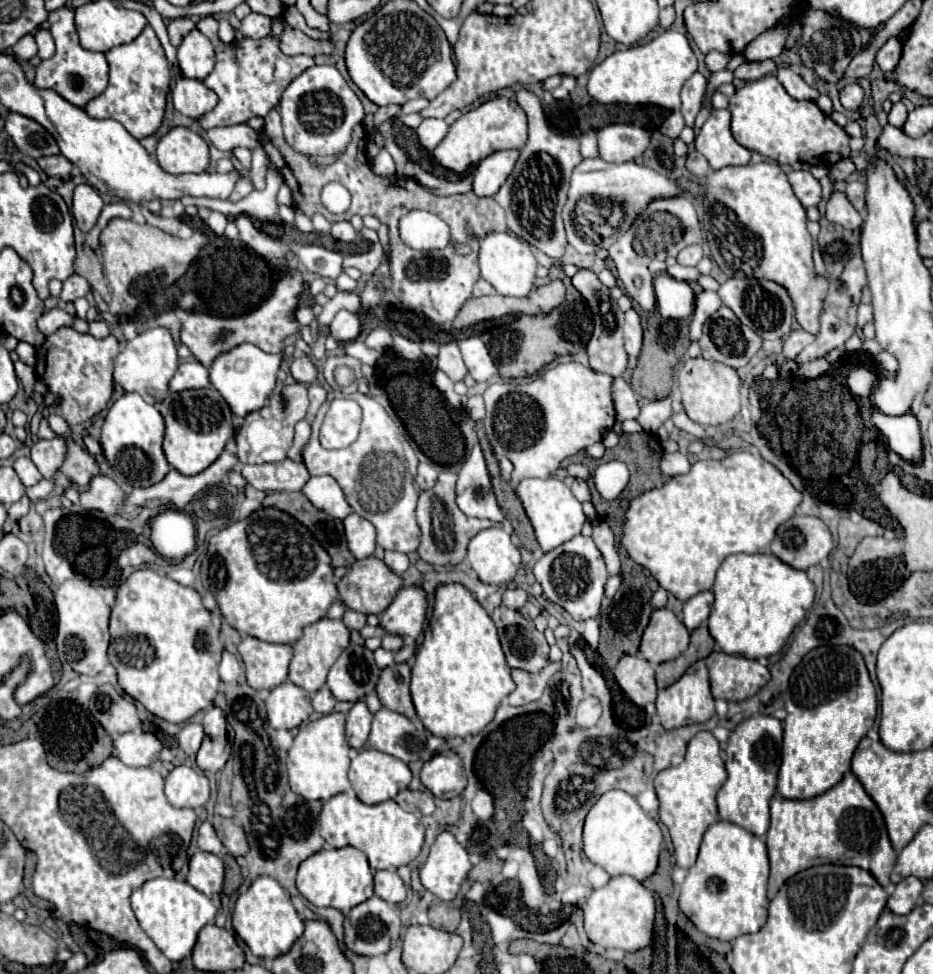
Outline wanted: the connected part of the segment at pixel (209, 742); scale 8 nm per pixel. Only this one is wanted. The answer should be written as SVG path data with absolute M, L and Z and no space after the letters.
M206 737L202 741L202 747L198 751L198 757L196 757L196 763L202 771L220 771L226 761L230 757L230 743L228 741L220 741L220 739L212 739L212 737Z

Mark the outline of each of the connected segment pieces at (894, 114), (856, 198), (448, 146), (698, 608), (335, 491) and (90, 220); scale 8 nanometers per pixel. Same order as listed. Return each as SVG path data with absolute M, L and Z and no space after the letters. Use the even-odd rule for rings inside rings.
M900 101L900 103L894 103L892 111L888 113L888 121L890 121L890 125L894 125L894 127L902 127L904 121L906 121L906 115L908 115L906 105Z
M852 181L846 185L846 197L848 201L864 215L866 213L866 207L864 207L864 191L866 191L866 185L864 183L858 183L858 181Z
M494 97L484 101L476 109L464 113L458 121L450 125L448 135L434 149L434 159L450 171L466 173L486 155L500 149L522 149L526 143L526 113L522 107L508 97Z
M702 591L702 593L690 597L684 603L684 613L682 613L684 615L684 625L690 631L708 621L708 615L710 615L710 609L712 609L712 601L714 601L712 591Z
M314 475L306 481L302 487L302 493L318 507L320 511L326 511L328 515L334 515L334 519L344 519L352 513L352 507L348 505L344 491L340 489L338 481L330 475Z
M82 183L74 189L74 203L72 203L72 215L74 215L74 221L76 225L88 233L94 225L96 225L96 219L100 215L104 207L104 201L100 197L100 193L88 185L88 183Z

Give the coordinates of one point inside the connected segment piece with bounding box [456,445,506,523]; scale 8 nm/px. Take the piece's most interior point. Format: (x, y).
(474, 495)

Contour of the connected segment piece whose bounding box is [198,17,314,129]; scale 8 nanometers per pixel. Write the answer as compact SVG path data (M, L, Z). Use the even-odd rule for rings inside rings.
M206 17L198 23L198 29L206 33L216 47L216 65L214 71L202 81L206 87L210 87L218 95L218 105L200 117L202 129L212 127L228 127L246 123L250 117L266 117L266 113L280 103L282 91L288 87L292 79L296 79L304 69L314 65L314 59L308 55L296 55L288 57L278 49L276 37L264 37L264 39L240 39L232 45L222 45L218 41L218 21L214 17ZM206 27L206 29L202 29ZM278 63L286 63L288 71L282 75L278 71Z

